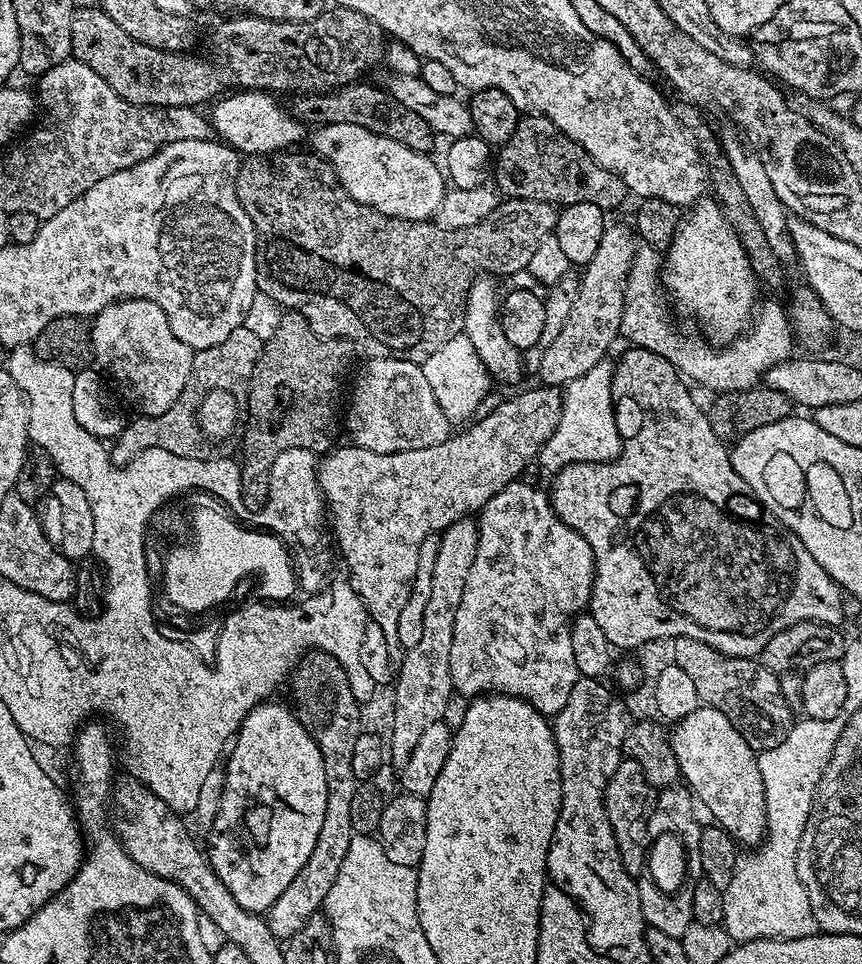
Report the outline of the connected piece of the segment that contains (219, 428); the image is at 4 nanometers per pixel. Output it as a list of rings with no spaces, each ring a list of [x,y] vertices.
[[[241,327],[226,338],[226,342],[218,342],[218,346],[199,349],[193,355],[190,366],[190,378],[186,378],[186,386],[182,394],[178,394],[178,402],[166,410],[166,414],[157,416],[137,415],[136,420],[129,419],[124,428],[116,437],[110,448],[112,463],[125,465],[132,461],[135,456],[140,456],[143,452],[153,450],[166,450],[170,454],[178,454],[182,458],[198,458],[199,460],[209,459],[228,439],[232,436],[232,431],[236,428],[236,423],[242,416],[242,405],[245,403],[248,390],[254,374],[254,366],[264,349],[264,341],[250,330]]]

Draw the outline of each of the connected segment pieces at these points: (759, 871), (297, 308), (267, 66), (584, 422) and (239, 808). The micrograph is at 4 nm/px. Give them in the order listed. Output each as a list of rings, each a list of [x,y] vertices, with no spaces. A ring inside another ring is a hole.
[[[843,715],[835,716],[833,720],[797,719],[782,743],[757,755],[766,794],[768,831],[759,850],[749,851],[752,852],[749,856],[741,855],[737,859],[734,878],[730,878],[730,886],[722,890],[722,927],[728,931],[732,941],[797,940],[817,935],[810,898],[796,869],[798,842],[802,842],[802,830],[806,830],[820,775],[824,773],[824,767],[828,765],[830,754],[842,734],[844,721]]]
[[[281,150],[278,152],[270,152],[263,156],[248,156],[243,161],[238,170],[238,178],[236,179],[236,193],[238,194],[238,202],[243,206],[244,212],[250,214],[250,222],[254,226],[256,231],[256,287],[259,291],[265,292],[270,298],[274,298],[274,302],[278,302],[281,309],[291,310],[302,314],[302,318],[306,318],[306,322],[310,326],[310,330],[316,328],[318,332],[322,333],[340,333],[346,332],[342,330],[342,324],[346,324],[348,320],[352,320],[352,316],[360,316],[360,345],[364,348],[365,353],[369,357],[379,358],[381,356],[389,356],[395,360],[409,360],[418,365],[423,365],[426,358],[430,358],[430,354],[434,354],[434,350],[438,350],[438,346],[442,346],[452,336],[457,335],[461,331],[464,323],[464,303],[468,297],[468,291],[472,285],[472,281],[483,277],[487,274],[492,278],[501,278],[500,276],[512,276],[515,272],[523,273],[527,269],[530,258],[534,255],[534,250],[538,246],[538,242],[542,242],[542,238],[553,235],[556,230],[556,218],[558,215],[557,205],[550,202],[534,202],[533,200],[527,200],[526,198],[518,198],[517,200],[511,198],[504,198],[497,203],[496,209],[486,218],[482,218],[482,222],[478,222],[478,226],[466,226],[466,230],[446,230],[445,228],[439,228],[435,222],[429,222],[426,220],[403,220],[402,218],[394,218],[393,216],[387,216],[382,214],[378,210],[374,210],[370,206],[360,204],[354,198],[350,198],[350,194],[340,184],[340,180],[336,177],[336,172],[330,165],[327,164],[320,156],[313,154],[311,151],[305,150],[305,152],[296,152],[300,150]]]
[[[339,6],[333,7],[333,12],[325,10],[318,18],[298,24],[289,20],[267,20],[251,14],[233,15],[236,16],[233,20],[224,20],[213,30],[212,57],[209,60],[192,56],[196,54],[159,52],[157,48],[137,40],[126,42],[124,31],[117,28],[105,12],[97,11],[95,20],[91,10],[83,8],[75,13],[72,21],[72,56],[90,66],[90,70],[94,70],[94,74],[98,74],[98,78],[102,78],[102,82],[114,90],[114,94],[143,108],[196,108],[233,90],[259,90],[269,94],[329,92],[332,88],[359,81],[360,72],[374,67],[384,56],[384,31],[373,20],[366,18],[366,14]]]
[[[607,359],[600,360],[596,368],[586,374],[574,376],[570,381],[572,388],[572,421],[568,424],[568,432],[561,431],[556,444],[556,456],[561,465],[590,462],[591,464],[607,464],[620,455],[622,441],[616,425],[616,411],[612,408],[612,369]]]
[[[261,702],[247,709],[246,718],[240,723],[238,739],[231,749],[224,768],[224,789],[222,806],[207,833],[208,844],[212,847],[210,861],[218,878],[238,904],[248,912],[267,913],[272,904],[294,882],[298,870],[306,866],[314,842],[322,830],[328,805],[326,766],[318,742],[304,728],[295,711],[284,704]]]

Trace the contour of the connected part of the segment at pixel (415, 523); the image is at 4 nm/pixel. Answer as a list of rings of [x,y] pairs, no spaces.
[[[556,386],[535,387],[502,401],[493,412],[485,411],[479,419],[465,427],[469,427],[465,432],[457,431],[438,446],[405,452],[336,446],[319,461],[316,480],[324,495],[330,524],[332,520],[336,544],[344,555],[342,564],[352,569],[355,599],[363,602],[369,621],[380,627],[382,634],[386,634],[386,646],[393,662],[399,661],[402,656],[398,642],[398,617],[412,593],[412,583],[418,570],[418,550],[422,550],[422,542],[426,542],[430,535],[443,532],[455,520],[483,508],[490,498],[494,498],[494,494],[508,484],[517,483],[523,477],[520,475],[524,467],[539,454],[540,447],[548,439],[553,439],[557,431],[556,423],[560,420],[561,389]]]

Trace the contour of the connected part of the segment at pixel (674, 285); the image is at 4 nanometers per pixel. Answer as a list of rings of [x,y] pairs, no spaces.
[[[701,198],[681,215],[665,256],[668,257],[665,260],[663,257],[662,267],[658,272],[659,283],[666,292],[668,287],[667,295],[670,300],[672,295],[677,313],[680,311],[682,315],[693,316],[696,319],[697,326],[704,331],[702,336],[705,341],[716,346],[727,346],[737,336],[745,335],[746,329],[754,319],[754,309],[758,304],[758,281],[755,272],[752,271],[752,261],[749,260],[746,250],[742,250],[736,231],[728,224],[724,208],[715,199]]]

